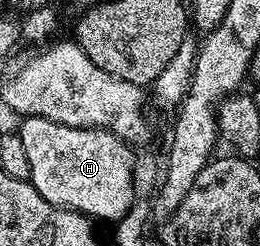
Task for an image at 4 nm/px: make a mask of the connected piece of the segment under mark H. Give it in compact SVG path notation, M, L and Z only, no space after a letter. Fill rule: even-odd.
M26 117L20 123L29 180L47 203L74 209L98 222L116 223L126 217L135 203L135 160L126 142L105 129L67 127L42 117Z

